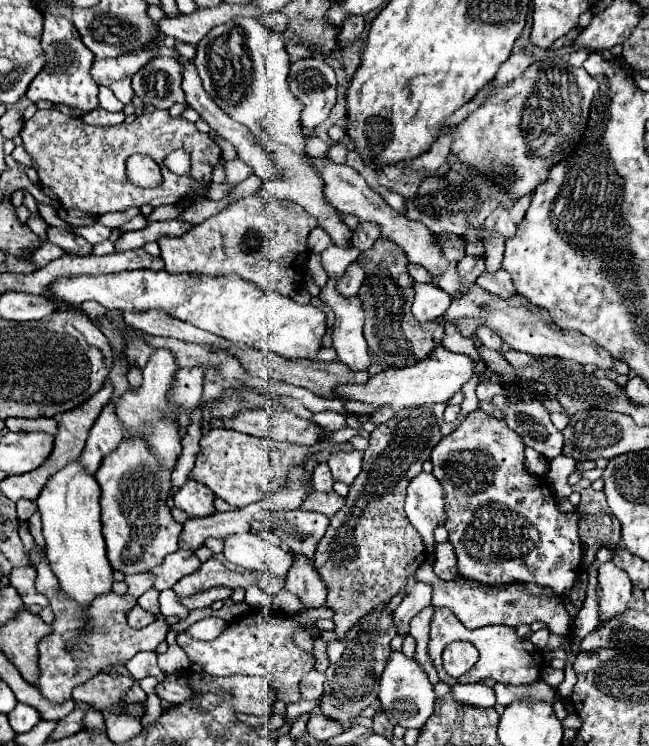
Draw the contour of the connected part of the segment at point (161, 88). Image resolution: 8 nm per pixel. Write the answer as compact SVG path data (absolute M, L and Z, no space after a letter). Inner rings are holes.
M156 56L132 78L134 94L158 110L168 110L176 102L184 102L180 62L174 56Z

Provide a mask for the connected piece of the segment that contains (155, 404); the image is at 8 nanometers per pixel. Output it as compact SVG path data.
M156 348L154 354L150 356L146 368L142 370L142 376L144 376L142 386L138 390L128 390L122 398L116 400L116 416L124 424L126 434L136 436L136 438L146 438L150 444L150 450L160 458L160 464L164 468L174 468L174 464L182 452L178 428L174 424L174 420L170 418L170 414L176 414L178 408L166 400L166 394L172 386L176 370L178 370L178 366L174 362L174 354L166 348Z

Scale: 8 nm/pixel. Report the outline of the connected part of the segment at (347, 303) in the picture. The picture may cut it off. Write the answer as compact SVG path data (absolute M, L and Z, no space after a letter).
M328 278L326 286L320 288L318 298L334 312L332 344L338 352L338 360L350 366L352 370L368 370L370 356L368 356L368 344L362 334L364 310L360 298L342 296L336 290L336 280L332 278Z

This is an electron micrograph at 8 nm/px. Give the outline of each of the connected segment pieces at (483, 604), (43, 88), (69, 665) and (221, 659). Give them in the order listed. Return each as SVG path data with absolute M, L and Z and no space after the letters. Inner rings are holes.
M426 564L416 572L416 580L424 580L434 586L432 594L432 606L442 608L448 606L466 628L482 628L490 624L506 624L506 626L520 626L520 624L532 624L536 620L542 620L552 634L568 636L570 630L570 616L564 608L562 596L556 596L550 588L540 588L538 584L504 584L504 586L486 586L476 580L458 578L454 582L444 582L434 576L432 568Z
M44 14L44 32L42 32L42 46L46 54L44 72L32 80L28 86L26 96L32 102L50 100L54 104L62 104L68 108L78 108L82 112L90 112L98 108L98 86L90 76L90 66L94 62L94 54L84 46L80 34L72 26L70 20L60 18L56 14Z
M32 550L32 560L36 564L38 576L36 576L36 590L44 594L56 614L56 620L52 624L54 632L46 636L40 644L44 644L44 654L40 656L40 680L38 690L52 702L68 700L74 686L84 684L92 676L96 676L102 668L114 668L126 664L136 652L142 650L156 650L160 642L166 640L168 624L162 620L156 620L148 628L134 630L126 622L126 610L136 604L136 598L142 596L146 590L152 588L152 576L148 572L140 574L128 574L124 582L130 582L130 590L126 596L118 596L114 592L106 596L98 596L90 608L80 608L74 600L70 600L60 588L58 578L48 566L48 560L38 554L38 550Z
M268 610L244 616L242 620L232 622L216 640L202 642L188 636L188 632L178 634L178 646L188 654L192 662L202 664L204 672L212 676L232 676L232 674L258 674L266 676L274 690L278 700L284 700L286 704L298 702L298 682L300 678L312 668L314 658L300 650L292 642L292 634L298 630L298 624L280 612Z

